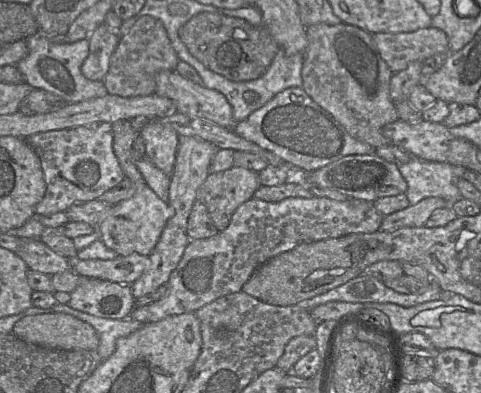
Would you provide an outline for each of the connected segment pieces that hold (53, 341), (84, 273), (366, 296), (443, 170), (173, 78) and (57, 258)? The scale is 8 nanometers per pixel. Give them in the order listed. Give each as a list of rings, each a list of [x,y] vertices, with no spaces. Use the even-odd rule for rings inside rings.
[[[52,312],[24,316],[13,327],[18,339],[61,350],[97,350],[99,336],[93,326],[73,315]]]
[[[132,253],[128,256],[118,255],[111,260],[79,260],[73,271],[82,278],[99,278],[131,286],[148,266],[149,255]]]
[[[360,274],[343,285],[308,299],[301,304],[309,311],[318,305],[331,301],[392,303],[402,307],[413,307],[425,302],[443,299],[445,296],[446,294],[440,288],[437,280],[431,277],[425,292],[421,294],[402,294],[386,287],[376,277]]]
[[[411,158],[409,162],[399,165],[398,170],[407,183],[407,190],[404,194],[410,205],[415,205],[427,197],[441,197],[451,204],[462,198],[457,183],[463,176],[464,167]]]
[[[161,70],[156,74],[155,94],[173,101],[175,111],[210,120],[232,129],[236,123],[225,96],[181,76],[177,71]]]
[[[40,239],[21,241],[15,253],[26,263],[28,270],[48,276],[70,270],[70,260],[52,251]]]

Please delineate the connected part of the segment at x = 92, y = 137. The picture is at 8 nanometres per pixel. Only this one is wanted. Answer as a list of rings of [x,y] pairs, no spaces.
[[[99,122],[41,132],[25,140],[40,159],[46,183],[45,194],[35,206],[37,216],[65,212],[76,202],[98,199],[125,178],[113,151],[113,134],[110,123]]]

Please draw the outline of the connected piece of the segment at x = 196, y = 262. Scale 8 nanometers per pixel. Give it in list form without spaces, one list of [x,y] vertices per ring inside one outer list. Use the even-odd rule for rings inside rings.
[[[314,196],[267,202],[252,197],[235,210],[224,230],[209,238],[190,240],[167,282],[168,293],[152,304],[135,307],[129,317],[146,324],[168,316],[195,312],[221,296],[242,291],[255,270],[270,258],[301,243],[373,233],[380,228],[383,218],[373,202],[359,199],[336,201]]]

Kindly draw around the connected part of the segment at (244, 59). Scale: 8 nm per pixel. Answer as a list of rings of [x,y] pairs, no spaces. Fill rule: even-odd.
[[[211,12],[190,18],[179,28],[178,35],[188,51],[205,67],[234,82],[262,76],[280,48],[266,28],[253,26],[241,18]]]

